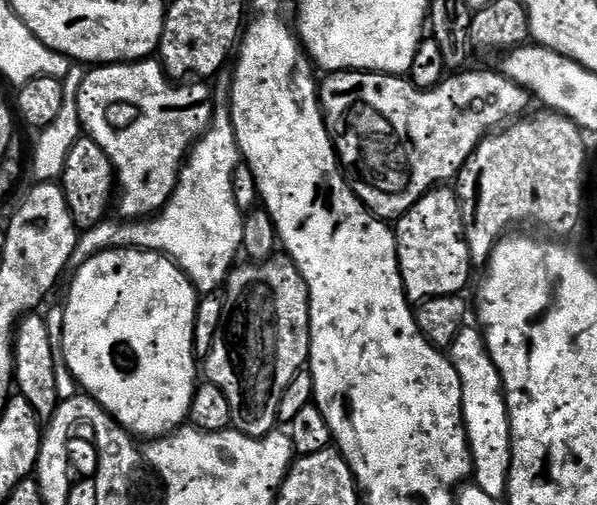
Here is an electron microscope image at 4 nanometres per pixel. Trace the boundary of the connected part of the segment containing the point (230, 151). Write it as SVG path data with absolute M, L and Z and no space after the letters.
M217 107L208 131L188 153L180 170L180 180L165 208L151 219L121 222L106 218L92 228L83 229L76 242L72 264L85 264L99 252L111 248L142 248L171 258L190 277L197 293L219 293L237 263L236 252L238 256L242 249L245 213L234 198L234 170L241 162L238 138L232 129L232 113L227 107Z

